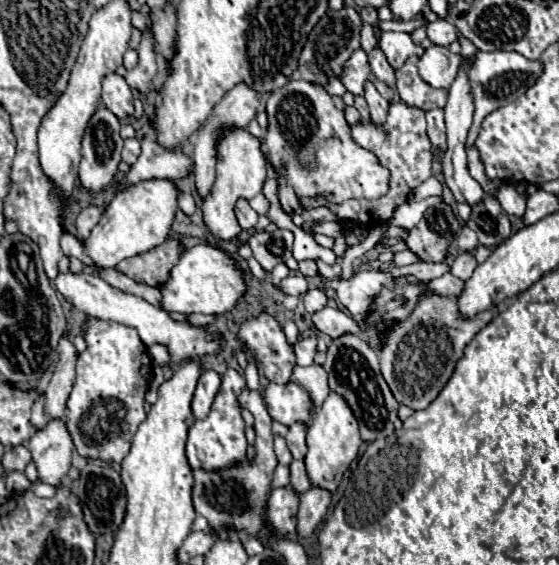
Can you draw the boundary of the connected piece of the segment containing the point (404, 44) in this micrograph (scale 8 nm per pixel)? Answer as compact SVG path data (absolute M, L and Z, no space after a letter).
M382 32L382 34L376 34L376 40L378 40L378 46L382 46L382 52L386 54L394 70L398 70L408 58L422 54L422 48L414 44L410 34L406 32Z

